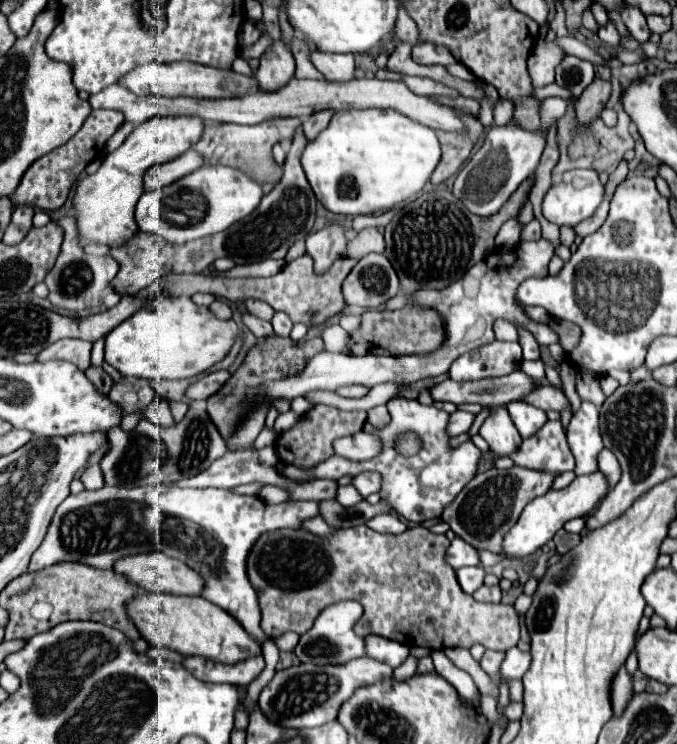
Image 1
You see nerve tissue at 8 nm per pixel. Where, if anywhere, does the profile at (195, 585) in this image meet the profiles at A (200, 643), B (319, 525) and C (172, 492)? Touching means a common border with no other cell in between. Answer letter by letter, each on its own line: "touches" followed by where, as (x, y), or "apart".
A: touches (170, 593)
B: apart
C: touches (170, 557)

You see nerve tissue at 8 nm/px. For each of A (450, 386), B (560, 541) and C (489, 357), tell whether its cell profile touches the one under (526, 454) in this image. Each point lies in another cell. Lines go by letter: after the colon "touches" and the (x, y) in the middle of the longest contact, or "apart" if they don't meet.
A: apart
B: apart
C: apart

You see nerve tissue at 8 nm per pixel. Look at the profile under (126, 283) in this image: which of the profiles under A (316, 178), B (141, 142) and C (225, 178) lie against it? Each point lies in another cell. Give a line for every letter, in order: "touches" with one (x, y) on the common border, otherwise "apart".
A: touches (306, 176)
B: touches (126, 242)
C: touches (204, 236)

